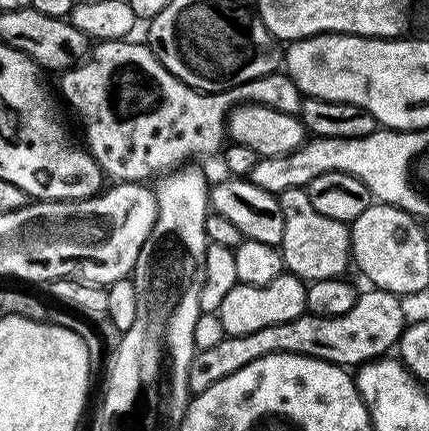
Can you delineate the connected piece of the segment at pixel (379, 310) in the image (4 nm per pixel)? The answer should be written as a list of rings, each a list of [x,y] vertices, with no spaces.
[[[370,288],[368,292],[362,292],[358,296],[355,307],[351,307],[347,315],[296,317],[287,323],[275,323],[275,327],[263,327],[263,331],[255,331],[251,335],[226,336],[219,343],[215,343],[215,347],[200,350],[190,367],[190,394],[207,391],[207,387],[219,383],[219,379],[235,375],[235,371],[247,367],[247,363],[255,363],[255,359],[263,359],[263,355],[298,353],[342,367],[360,367],[366,361],[384,358],[388,354],[385,352],[400,342],[405,331],[407,318],[405,309],[401,306],[404,304],[396,293],[374,288]]]

